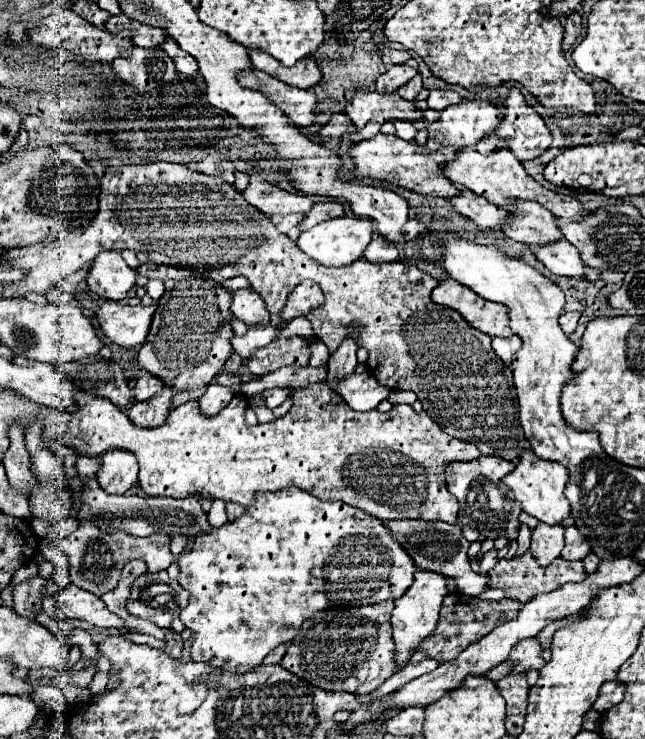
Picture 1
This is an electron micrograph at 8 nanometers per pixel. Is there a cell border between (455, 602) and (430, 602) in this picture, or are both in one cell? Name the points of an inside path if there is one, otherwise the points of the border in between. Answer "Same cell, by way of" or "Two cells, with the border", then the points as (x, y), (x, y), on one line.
Two cells, with the border (419, 650), (421, 644), (436, 630), (436, 627), (438, 626), (439, 614), (441, 611), (442, 603), (444, 602), (446, 595), (448, 595), (449, 593)

